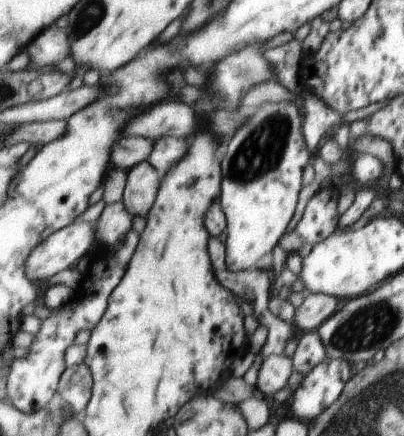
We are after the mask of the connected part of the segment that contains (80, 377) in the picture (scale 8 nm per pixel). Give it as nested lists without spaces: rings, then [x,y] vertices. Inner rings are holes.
[[[88,364],[70,366],[63,375],[59,393],[80,417],[85,418],[86,409],[92,401],[95,377]]]

